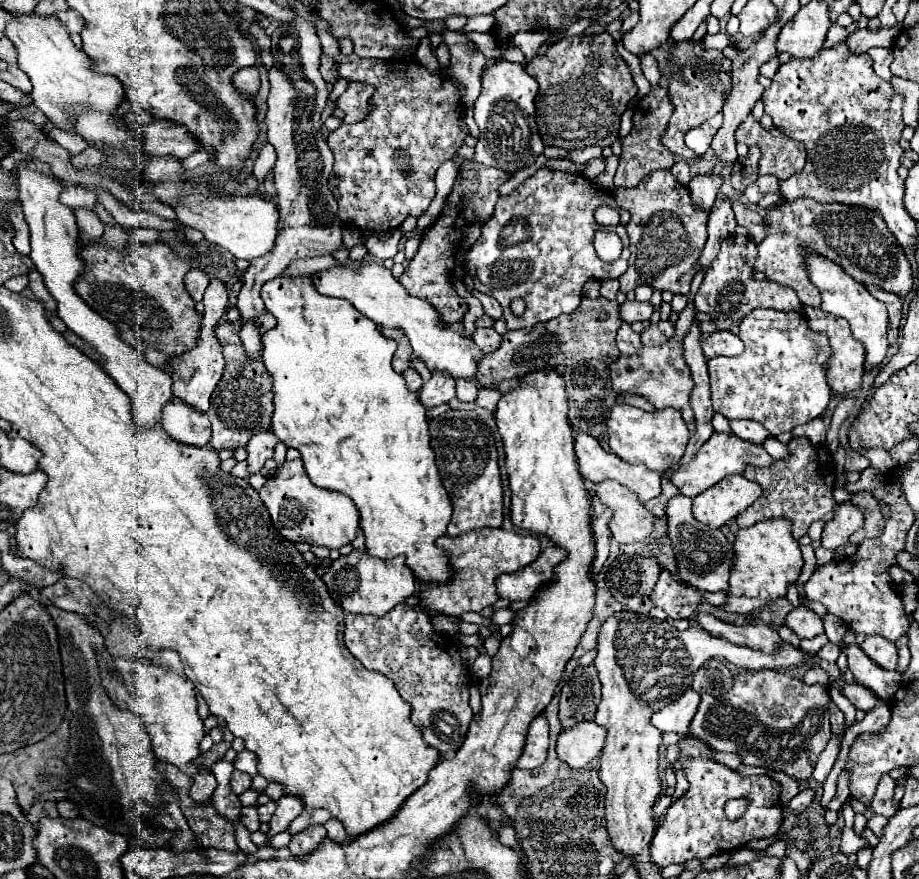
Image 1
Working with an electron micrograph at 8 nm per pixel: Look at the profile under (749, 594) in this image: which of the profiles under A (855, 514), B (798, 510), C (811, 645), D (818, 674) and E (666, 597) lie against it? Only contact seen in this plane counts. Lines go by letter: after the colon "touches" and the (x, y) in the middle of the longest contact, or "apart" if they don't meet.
A: apart
B: touches (770, 519)
C: apart
D: apart
E: touches (727, 599)

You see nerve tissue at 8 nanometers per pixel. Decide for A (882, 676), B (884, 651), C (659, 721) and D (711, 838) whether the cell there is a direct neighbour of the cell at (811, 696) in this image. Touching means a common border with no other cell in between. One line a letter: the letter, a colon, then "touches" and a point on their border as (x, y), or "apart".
A: apart
B: apart
C: touches (694, 715)
D: touches (703, 741)

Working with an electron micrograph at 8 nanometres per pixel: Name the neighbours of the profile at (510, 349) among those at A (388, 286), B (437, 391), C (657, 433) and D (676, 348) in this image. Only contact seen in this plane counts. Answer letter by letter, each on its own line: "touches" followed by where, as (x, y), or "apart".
A: touches (476, 371)
B: apart
C: touches (606, 424)
D: touches (610, 377)

